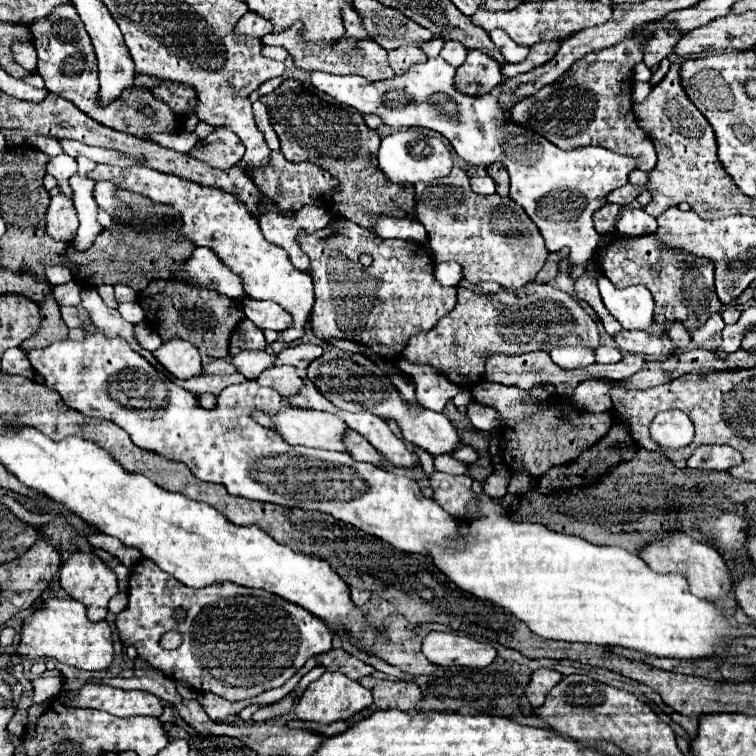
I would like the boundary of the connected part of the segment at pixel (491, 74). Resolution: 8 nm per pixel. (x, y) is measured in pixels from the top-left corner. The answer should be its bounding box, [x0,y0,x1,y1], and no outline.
[455,53,503,97]

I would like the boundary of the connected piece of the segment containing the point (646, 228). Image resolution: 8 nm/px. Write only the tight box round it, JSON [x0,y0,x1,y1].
[616,208,655,237]

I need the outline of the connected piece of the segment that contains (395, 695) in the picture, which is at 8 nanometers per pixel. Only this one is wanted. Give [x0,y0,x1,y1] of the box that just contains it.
[351,679,421,721]

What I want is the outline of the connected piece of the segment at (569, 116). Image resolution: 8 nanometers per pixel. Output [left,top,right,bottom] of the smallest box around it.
[511,35,655,171]

